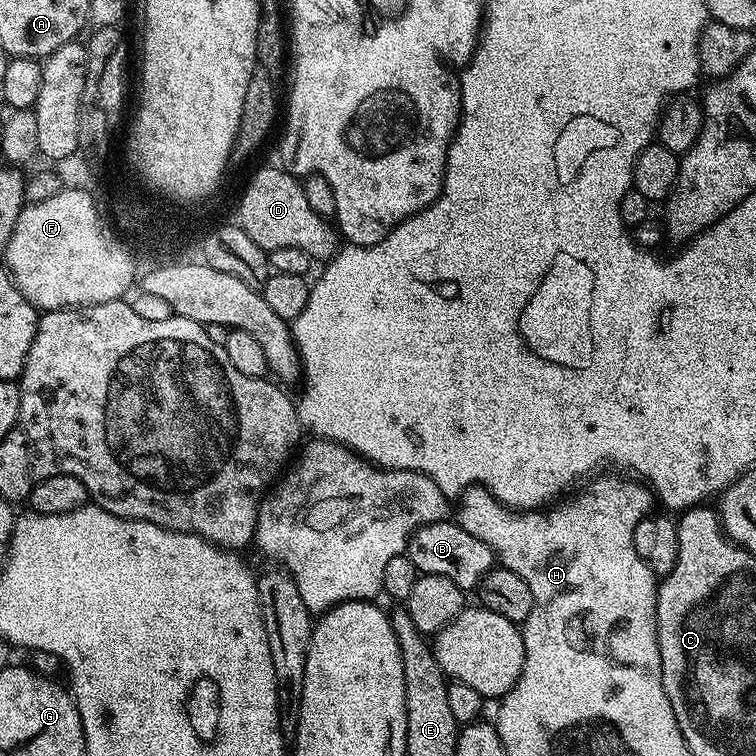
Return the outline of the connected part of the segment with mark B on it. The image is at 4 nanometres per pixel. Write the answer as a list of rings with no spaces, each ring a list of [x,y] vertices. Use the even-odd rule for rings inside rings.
[[[448,518],[436,520],[418,529],[408,540],[406,555],[410,558],[410,562],[414,562],[417,573],[426,576],[438,574],[442,578],[450,578],[454,586],[465,590],[479,589],[484,575],[494,567],[490,546],[474,538],[474,534],[470,534],[460,523]]]

